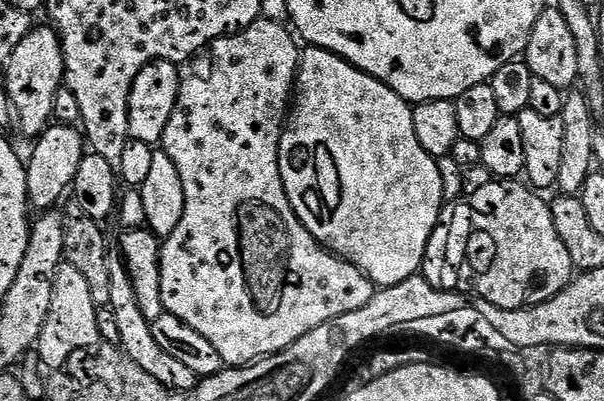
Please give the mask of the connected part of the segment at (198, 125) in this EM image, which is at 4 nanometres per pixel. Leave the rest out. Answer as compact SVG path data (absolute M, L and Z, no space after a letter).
M257 20L250 28L242 28L239 32L231 32L213 41L213 69L204 80L201 76L186 75L181 82L179 98L175 102L175 110L171 110L171 122L167 122L167 130L163 130L160 147L175 162L175 170L179 170L179 178L183 178L183 222L175 226L175 234L164 237L161 245L161 261L159 262L159 290L163 290L163 306L179 322L187 322L191 330L203 334L211 346L219 353L222 365L243 368L247 364L255 364L267 356L274 356L291 346L303 334L315 330L315 326L323 326L323 322L331 322L331 318L339 318L343 314L351 314L367 302L371 302L375 285L365 273L360 272L354 264L348 264L340 256L333 255L327 248L322 248L311 233L299 222L295 210L285 193L283 178L279 170L279 142L281 133L287 123L287 113L291 108L291 97L297 83L297 65L301 62L301 52L297 48L298 41L294 33L280 20Z

